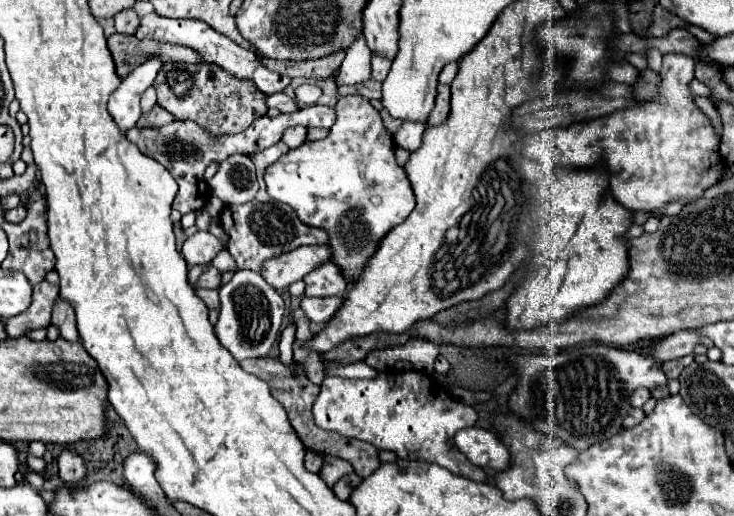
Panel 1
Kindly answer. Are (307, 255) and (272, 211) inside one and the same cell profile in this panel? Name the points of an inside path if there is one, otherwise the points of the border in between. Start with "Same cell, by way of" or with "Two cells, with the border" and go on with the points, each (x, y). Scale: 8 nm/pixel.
Two cells, with the border (261, 274), (264, 262), (273, 257), (280, 257), (289, 251), (301, 248), (303, 245), (315, 246), (328, 243)

